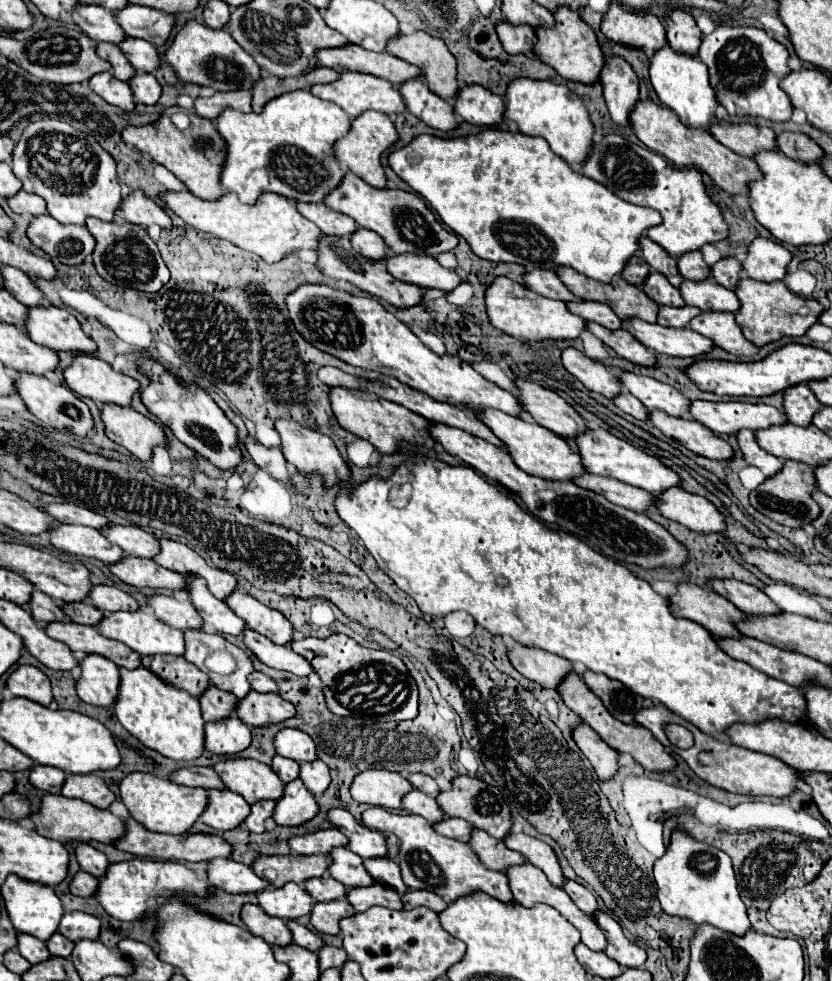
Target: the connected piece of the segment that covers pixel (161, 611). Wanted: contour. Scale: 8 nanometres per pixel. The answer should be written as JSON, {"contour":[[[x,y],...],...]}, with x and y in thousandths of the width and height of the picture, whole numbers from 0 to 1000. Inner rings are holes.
{"contour":[[[184,606],[177,608],[177,618],[186,624],[189,632],[198,632],[198,636],[206,640],[244,640],[244,634],[227,612],[215,614],[213,610],[198,606]]]}

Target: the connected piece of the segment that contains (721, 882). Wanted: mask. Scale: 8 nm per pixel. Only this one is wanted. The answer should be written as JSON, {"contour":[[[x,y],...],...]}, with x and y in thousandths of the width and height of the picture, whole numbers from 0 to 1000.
{"contour":[[[809,848],[802,869],[787,879],[787,899],[792,905],[790,915],[799,932],[831,938],[835,944],[843,944],[843,940],[855,942],[883,954],[893,954],[903,948],[879,875],[864,864],[838,858],[823,848]]]}

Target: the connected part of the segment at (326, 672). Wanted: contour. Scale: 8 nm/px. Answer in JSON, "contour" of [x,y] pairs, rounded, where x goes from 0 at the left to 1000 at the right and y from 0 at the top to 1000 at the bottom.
{"contour":[[[400,646],[400,648],[391,650],[391,652],[383,652],[383,650],[350,652],[347,661],[371,673],[371,677],[376,679],[376,683],[381,685],[381,689],[388,695],[388,707],[391,707],[393,722],[405,730],[415,730],[415,722],[410,722],[410,718],[405,718],[405,714],[400,714],[400,689],[410,689],[410,685],[419,685],[419,681],[429,681],[429,677],[444,677],[444,673],[448,673],[448,677],[468,677],[468,681],[477,681],[477,685],[492,685],[480,669],[475,669],[475,667],[470,667],[465,663],[439,661],[439,659],[429,656],[424,650],[419,650],[415,646]]]}

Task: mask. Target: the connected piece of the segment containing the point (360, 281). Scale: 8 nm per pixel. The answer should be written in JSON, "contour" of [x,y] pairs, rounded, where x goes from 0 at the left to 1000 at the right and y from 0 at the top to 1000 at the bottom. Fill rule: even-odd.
{"contour":[[[388,239],[383,243],[383,251],[381,251],[381,267],[379,271],[395,283],[407,283],[407,285],[417,285],[422,287],[424,292],[434,294],[436,298],[456,304],[456,306],[463,306],[477,314],[492,314],[492,312],[499,312],[506,308],[506,302],[508,302],[508,294],[501,294],[496,290],[487,290],[477,283],[472,283],[465,273],[463,273],[463,267],[460,265],[444,265],[429,257],[424,257],[422,249],[419,249],[419,241],[393,241]]]}

